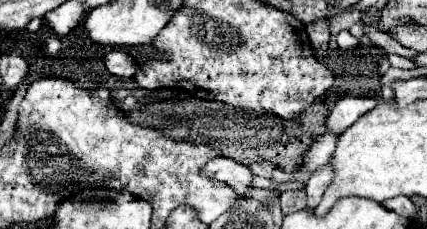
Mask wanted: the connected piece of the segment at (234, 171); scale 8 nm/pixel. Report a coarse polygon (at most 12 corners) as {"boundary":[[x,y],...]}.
{"boundary":[[228,157],[210,159],[201,173],[246,193],[252,173]]}

